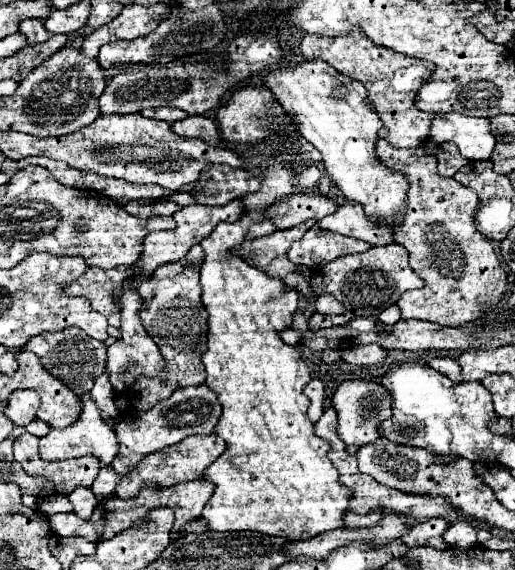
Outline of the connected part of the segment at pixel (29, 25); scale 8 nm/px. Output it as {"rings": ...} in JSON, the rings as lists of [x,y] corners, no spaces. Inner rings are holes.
{"rings":[[[26,20],[20,26],[20,32],[26,36],[26,44],[34,46],[34,44],[42,44],[50,38],[50,34],[44,30],[44,24],[38,20]]]}

